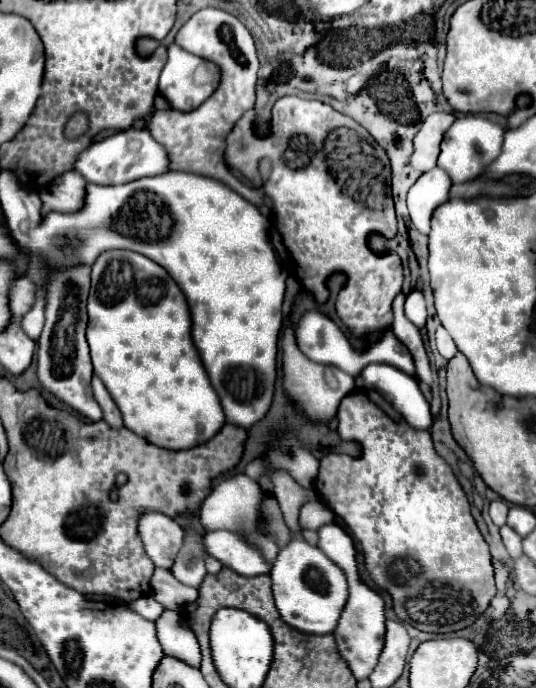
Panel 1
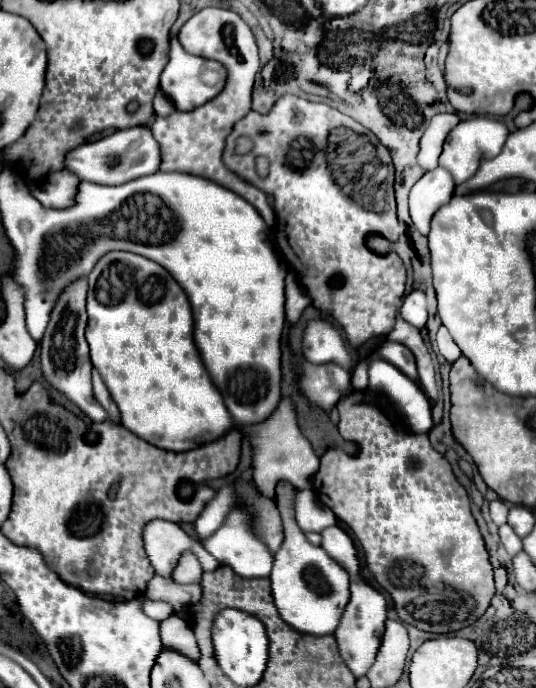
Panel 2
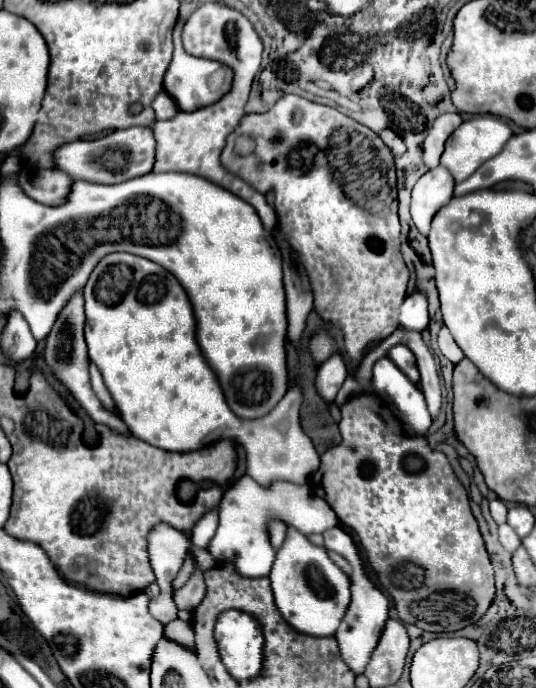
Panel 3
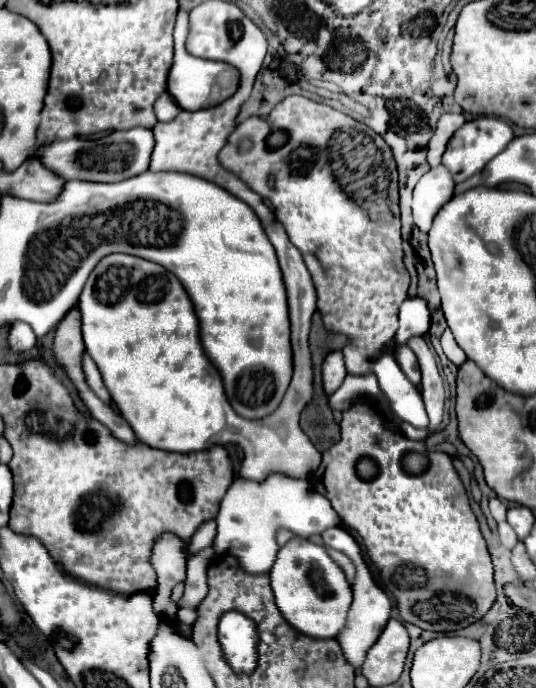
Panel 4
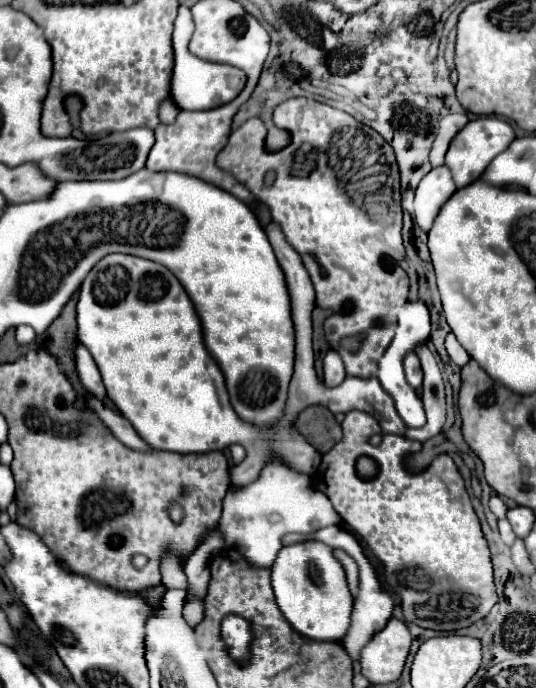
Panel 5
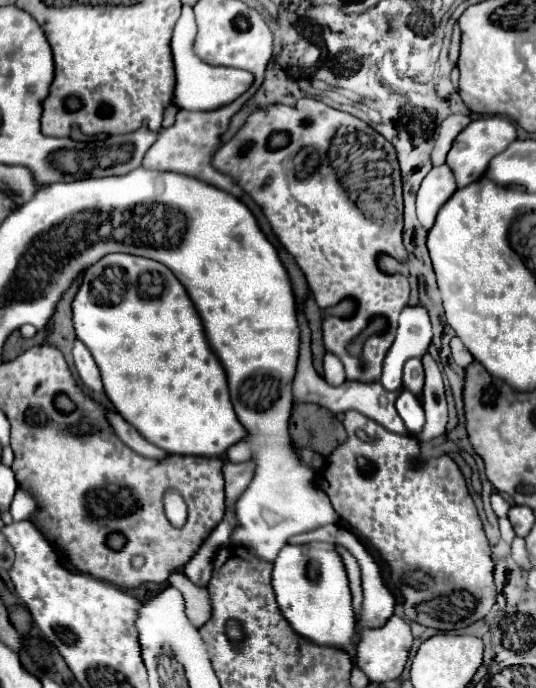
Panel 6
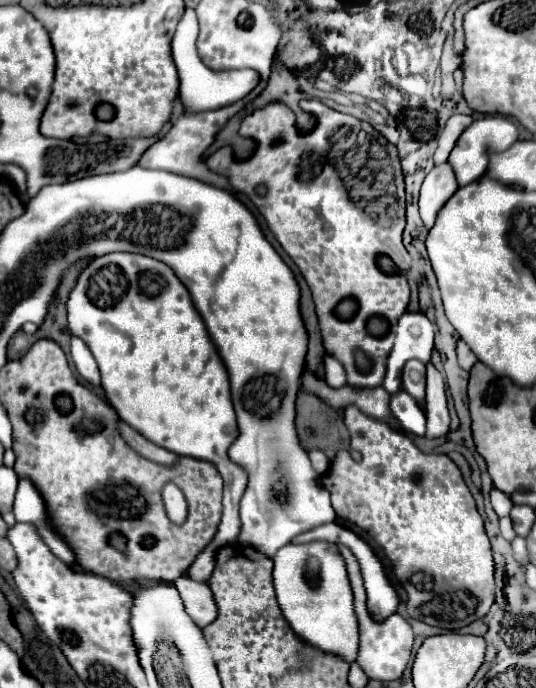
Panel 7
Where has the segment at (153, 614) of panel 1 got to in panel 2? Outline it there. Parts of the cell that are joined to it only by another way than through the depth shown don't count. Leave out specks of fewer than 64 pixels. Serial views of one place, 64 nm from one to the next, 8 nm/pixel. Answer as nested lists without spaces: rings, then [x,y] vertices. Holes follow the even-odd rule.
[[[144,600],[142,602],[142,612],[146,616],[150,616],[152,620],[164,620],[168,618],[168,614],[172,614],[172,606],[166,602],[152,602],[152,600]]]

